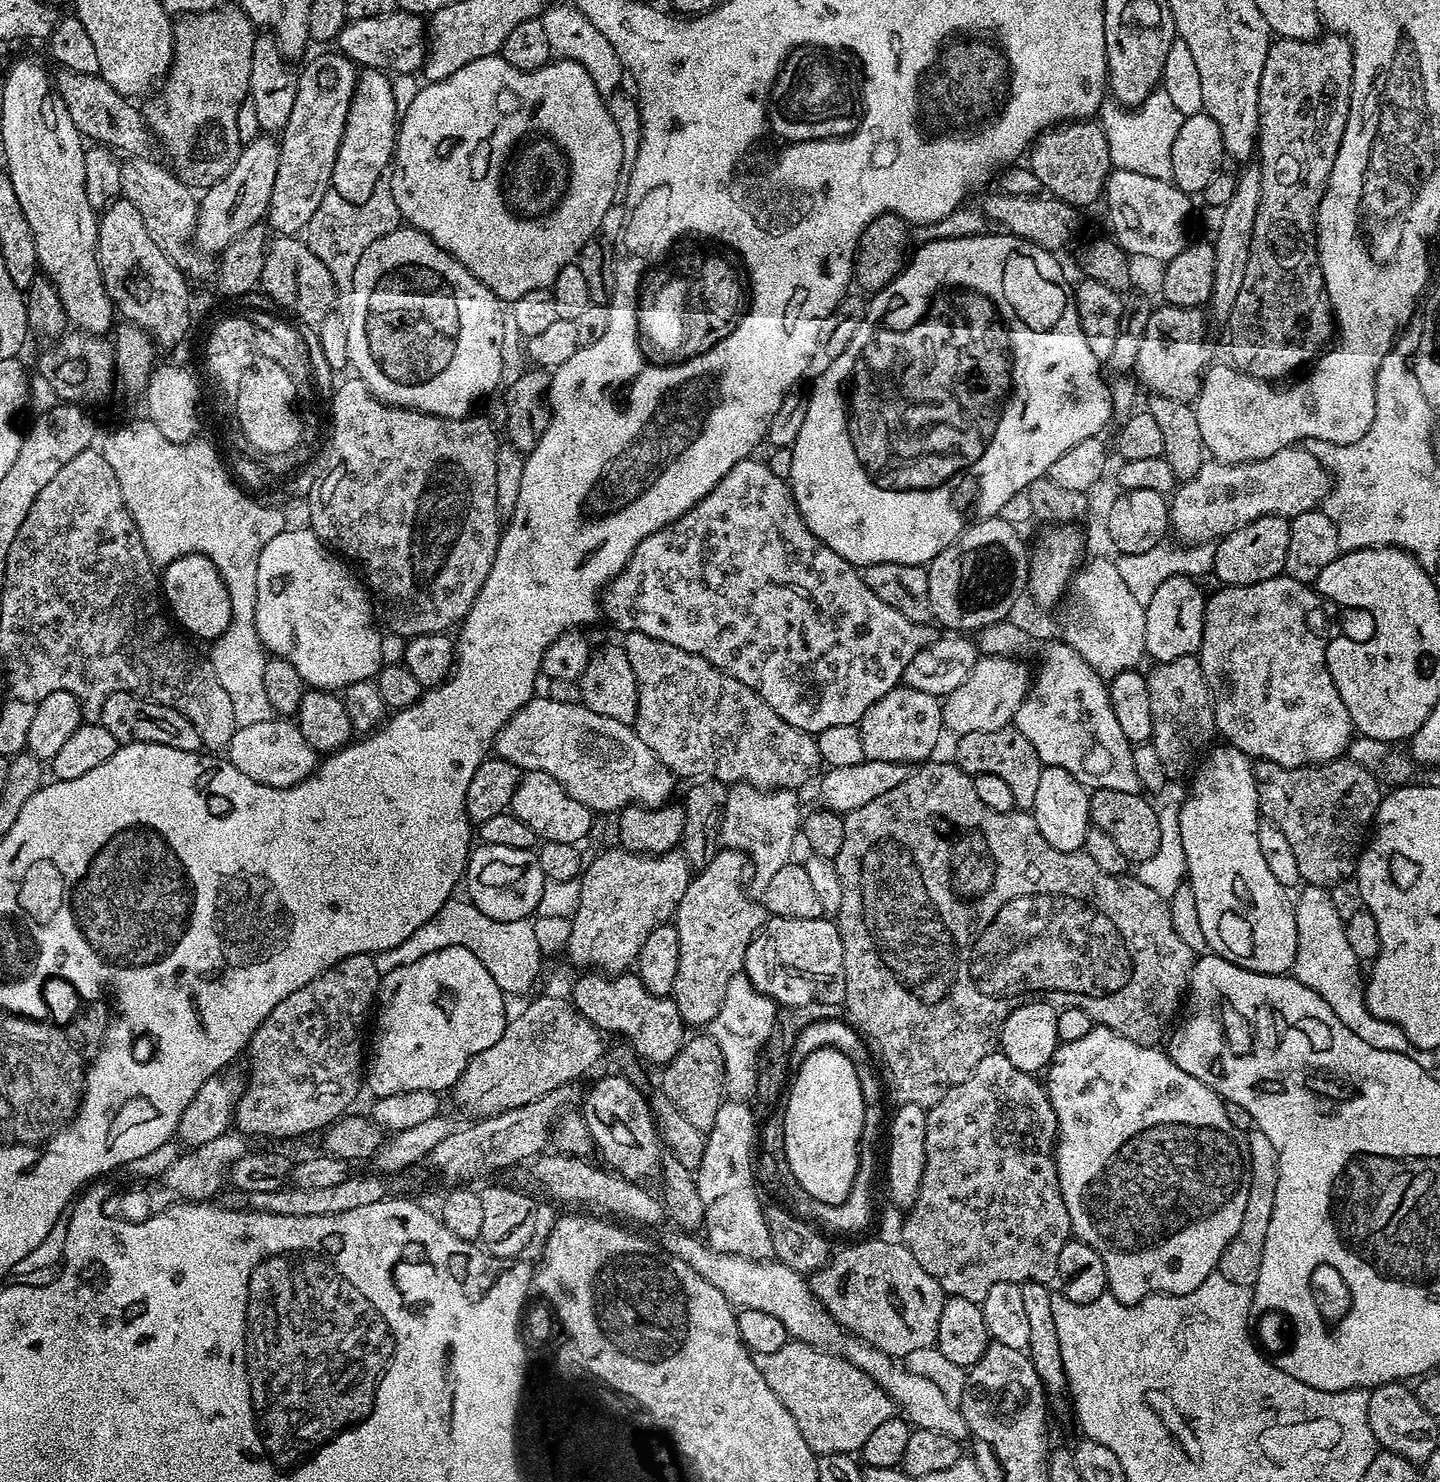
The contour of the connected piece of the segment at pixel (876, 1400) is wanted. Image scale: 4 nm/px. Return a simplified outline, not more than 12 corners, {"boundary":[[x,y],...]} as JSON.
{"boundary":[[789,1342],[766,1386],[820,1456],[859,1453],[896,1405],[843,1356]]}

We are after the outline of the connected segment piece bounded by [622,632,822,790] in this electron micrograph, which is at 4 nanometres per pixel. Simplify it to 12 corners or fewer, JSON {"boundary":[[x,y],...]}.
{"boundary":[[630,632],[635,730],[677,777],[800,790],[815,735]]}

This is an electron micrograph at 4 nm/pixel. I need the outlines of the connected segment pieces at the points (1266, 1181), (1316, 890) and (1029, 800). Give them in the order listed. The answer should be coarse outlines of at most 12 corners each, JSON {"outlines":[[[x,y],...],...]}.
{"outlines":[[[1246,1136],[1246,1212],[1218,1271],[1252,1289],[1274,1214],[1278,1152]],[[1329,893],[1294,904],[1302,986],[1362,1042],[1411,1053],[1398,1025],[1370,1014],[1362,962]],[[1014,726],[966,734],[956,767],[995,774],[1030,810],[1042,765]]]}

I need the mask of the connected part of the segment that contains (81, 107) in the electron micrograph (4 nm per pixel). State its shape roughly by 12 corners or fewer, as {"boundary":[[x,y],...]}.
{"boundary":[[59,71],[54,87],[81,136],[128,156],[151,129],[98,74]]}

